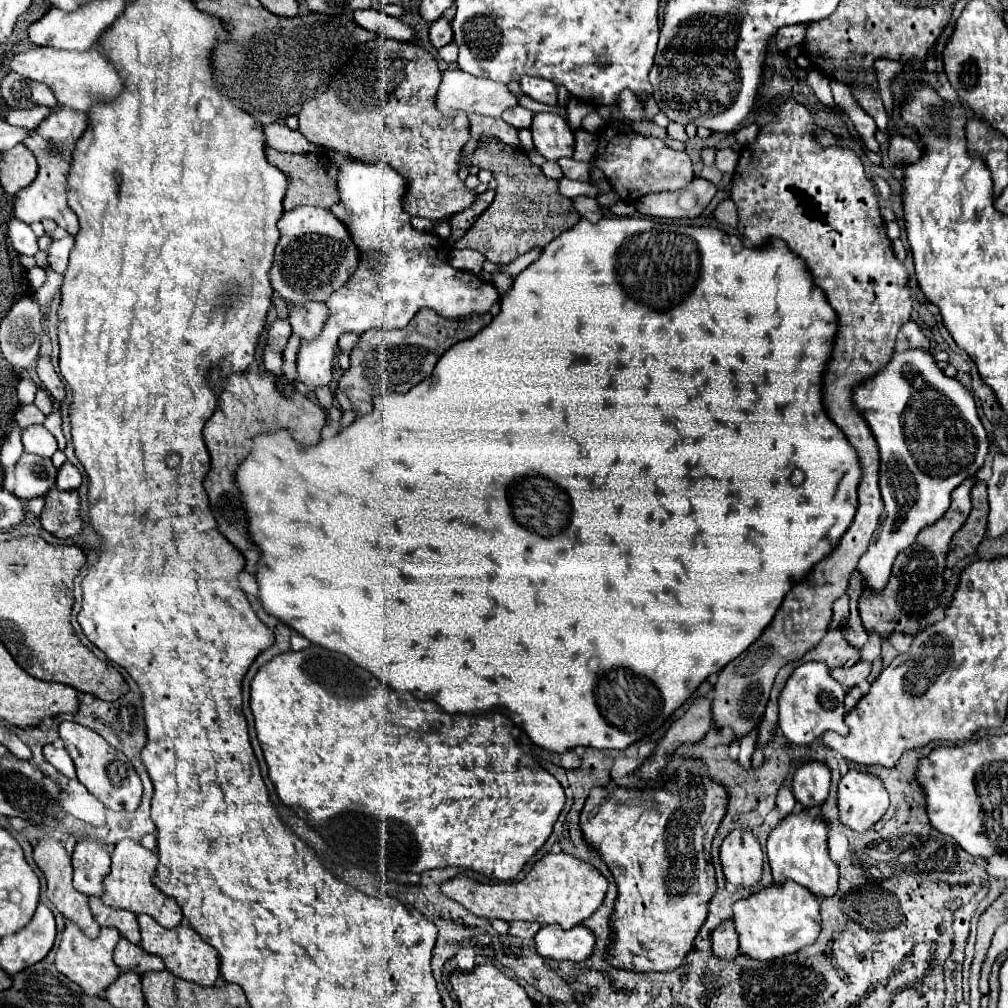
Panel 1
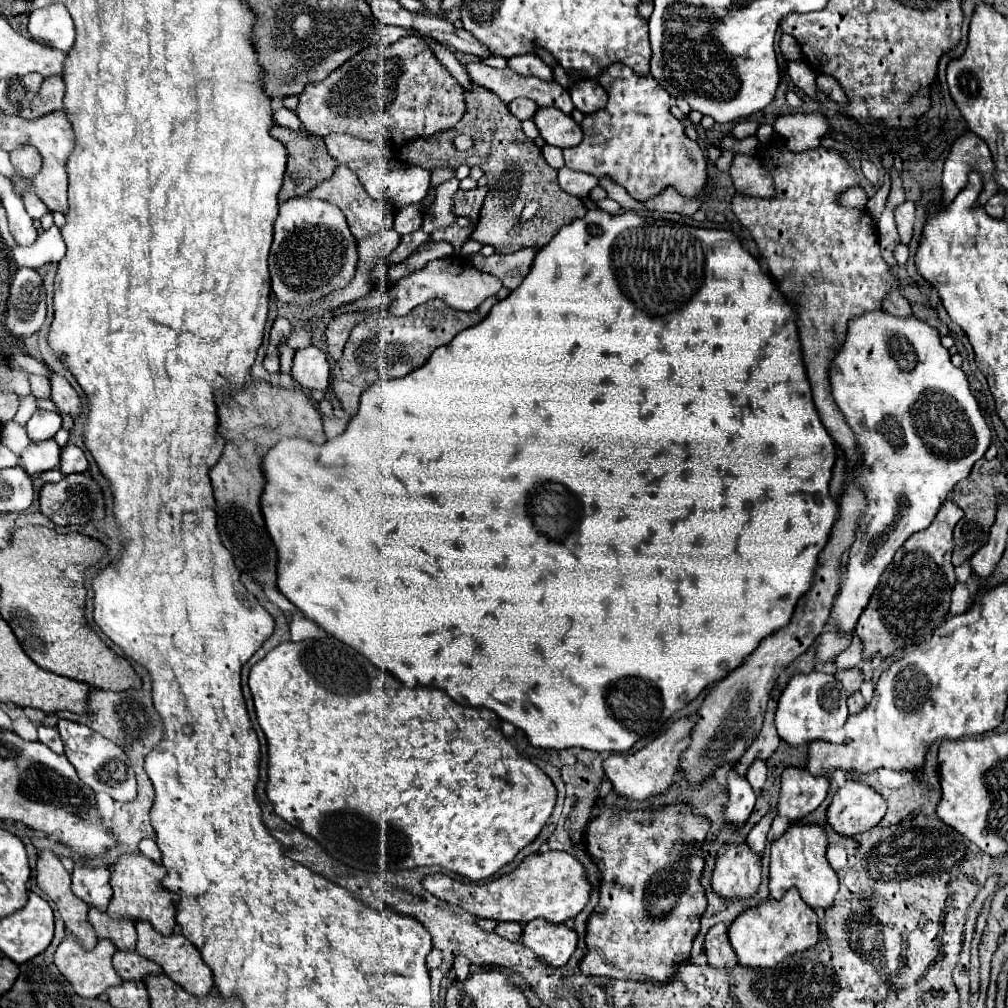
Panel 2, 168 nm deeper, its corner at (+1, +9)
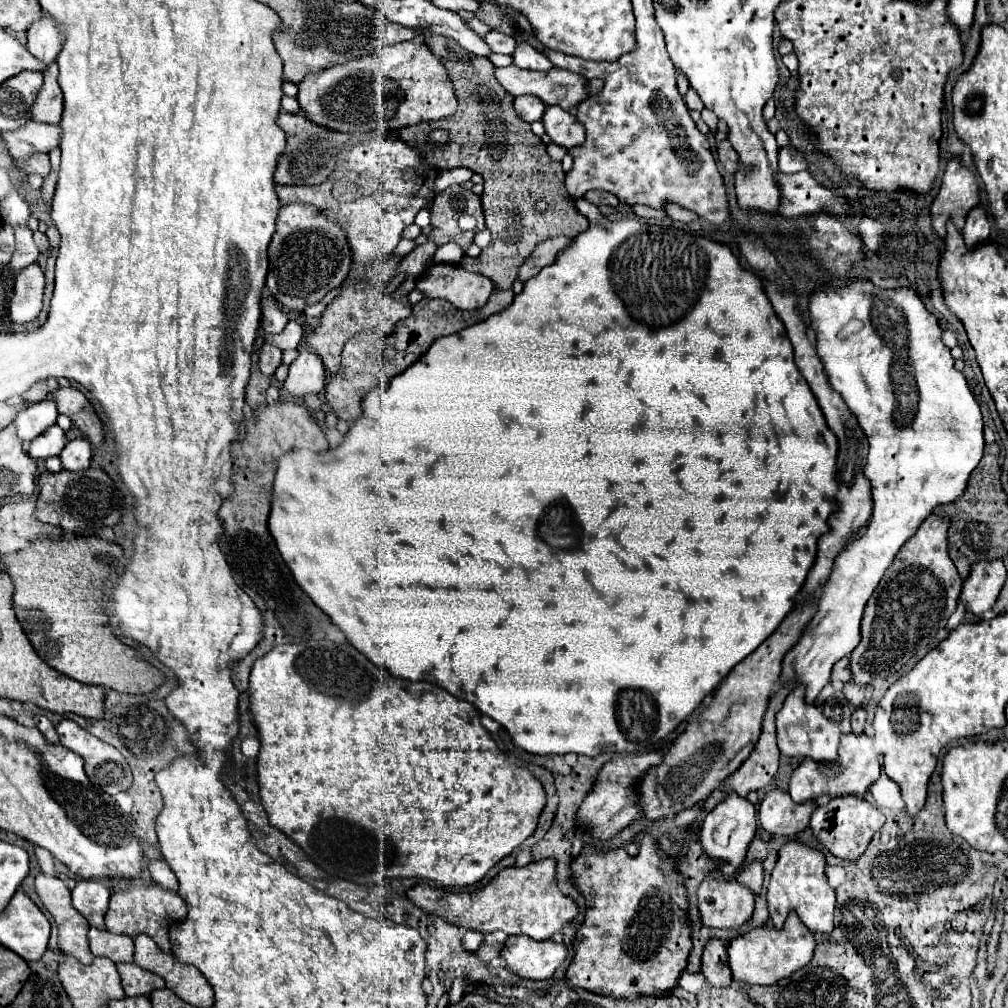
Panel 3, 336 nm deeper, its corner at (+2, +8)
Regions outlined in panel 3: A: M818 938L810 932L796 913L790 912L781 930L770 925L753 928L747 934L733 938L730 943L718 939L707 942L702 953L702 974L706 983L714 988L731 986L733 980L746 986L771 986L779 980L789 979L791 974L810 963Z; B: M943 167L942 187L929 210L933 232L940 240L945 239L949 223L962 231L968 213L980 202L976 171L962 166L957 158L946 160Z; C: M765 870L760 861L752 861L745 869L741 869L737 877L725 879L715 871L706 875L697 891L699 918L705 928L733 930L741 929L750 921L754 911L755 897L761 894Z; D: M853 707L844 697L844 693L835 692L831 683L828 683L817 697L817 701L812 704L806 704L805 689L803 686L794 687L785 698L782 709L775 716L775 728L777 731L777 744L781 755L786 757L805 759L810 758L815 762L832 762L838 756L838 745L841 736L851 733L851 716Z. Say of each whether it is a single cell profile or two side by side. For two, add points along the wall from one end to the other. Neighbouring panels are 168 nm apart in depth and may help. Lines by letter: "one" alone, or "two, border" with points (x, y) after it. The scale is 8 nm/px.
A: two, border (726, 944), (727, 963), (733, 979)
B: one
C: two, border (737, 877), (737, 880), (754, 897)
D: one

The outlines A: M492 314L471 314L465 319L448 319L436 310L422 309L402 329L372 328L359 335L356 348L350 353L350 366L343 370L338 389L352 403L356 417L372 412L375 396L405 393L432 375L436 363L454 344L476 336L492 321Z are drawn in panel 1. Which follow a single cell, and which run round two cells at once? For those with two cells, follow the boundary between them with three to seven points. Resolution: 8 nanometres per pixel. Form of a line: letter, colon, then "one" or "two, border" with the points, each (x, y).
A: one

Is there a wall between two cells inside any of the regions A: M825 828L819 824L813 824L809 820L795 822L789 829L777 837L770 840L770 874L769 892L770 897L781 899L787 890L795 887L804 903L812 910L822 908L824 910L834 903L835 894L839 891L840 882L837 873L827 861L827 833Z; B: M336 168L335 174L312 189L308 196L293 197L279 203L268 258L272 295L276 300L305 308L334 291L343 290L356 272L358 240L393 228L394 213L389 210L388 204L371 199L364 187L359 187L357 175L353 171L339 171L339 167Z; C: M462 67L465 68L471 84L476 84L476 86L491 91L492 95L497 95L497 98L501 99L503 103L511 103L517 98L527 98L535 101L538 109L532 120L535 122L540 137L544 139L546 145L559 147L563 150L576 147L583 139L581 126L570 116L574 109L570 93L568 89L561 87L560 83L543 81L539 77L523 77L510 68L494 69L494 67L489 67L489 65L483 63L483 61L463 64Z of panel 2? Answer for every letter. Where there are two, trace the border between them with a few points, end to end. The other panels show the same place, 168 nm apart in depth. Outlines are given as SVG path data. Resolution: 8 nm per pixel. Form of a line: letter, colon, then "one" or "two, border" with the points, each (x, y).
A: one
B: two, border (308, 196), (323, 198), (334, 204), (345, 217), (348, 229), (357, 240)
C: two, border (538, 107), (553, 106), (569, 115)

